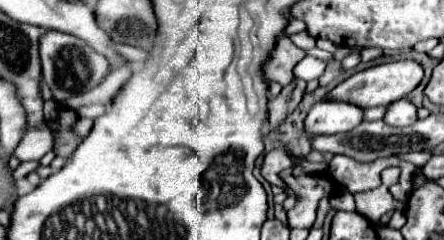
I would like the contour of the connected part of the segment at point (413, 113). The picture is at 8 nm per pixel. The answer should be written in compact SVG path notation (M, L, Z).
M401 98L389 106L383 120L387 120L387 124L391 126L409 126L417 122L417 106L411 104L407 98Z

